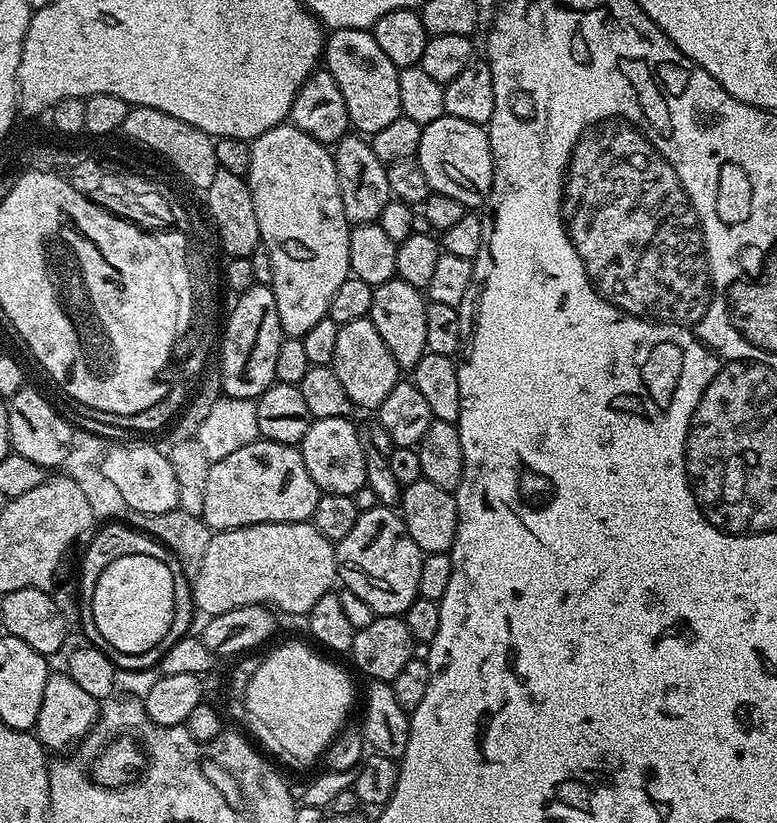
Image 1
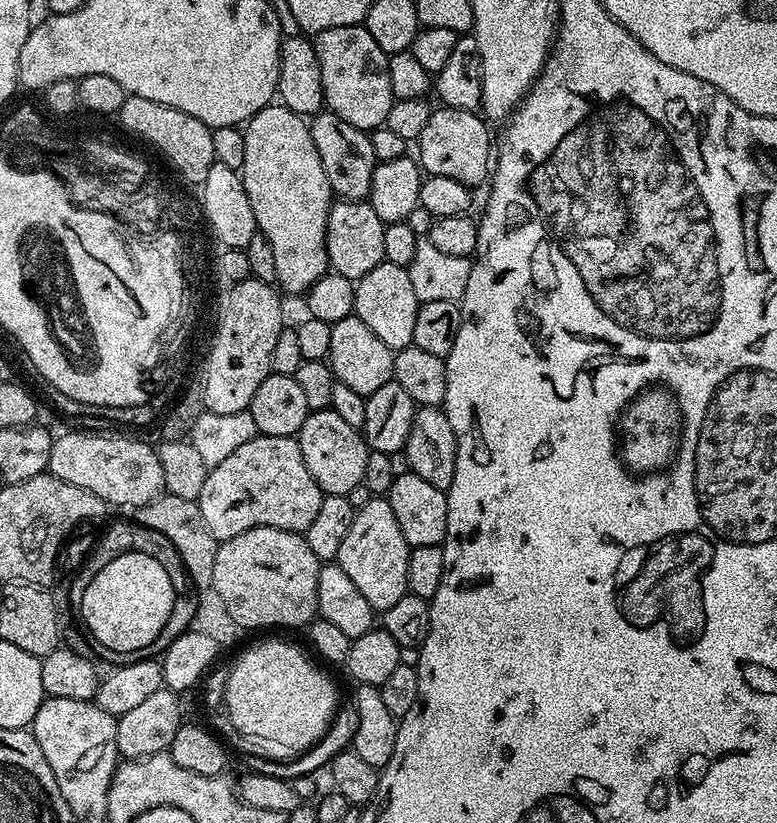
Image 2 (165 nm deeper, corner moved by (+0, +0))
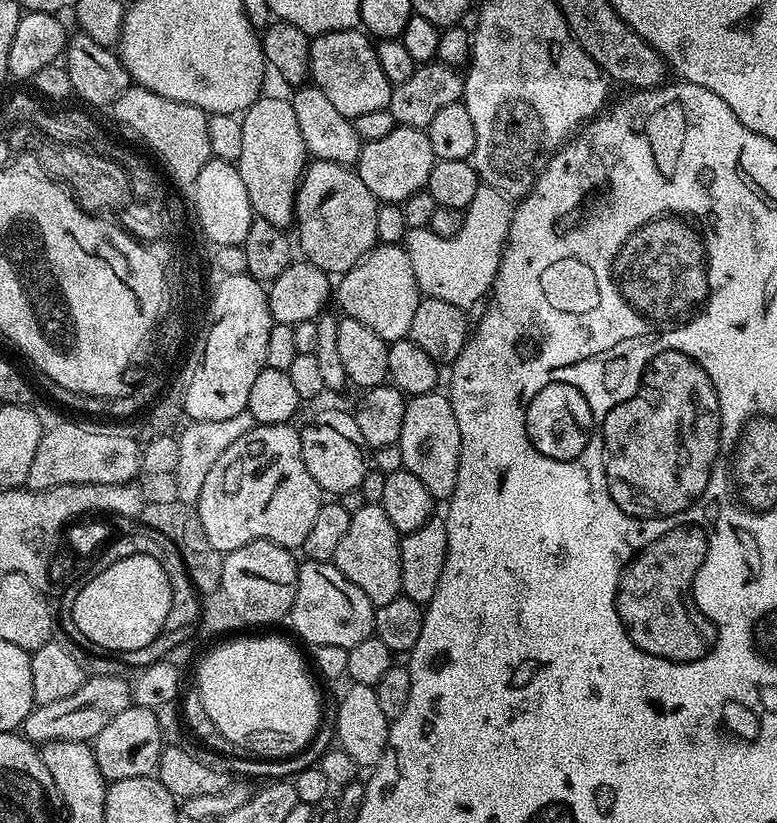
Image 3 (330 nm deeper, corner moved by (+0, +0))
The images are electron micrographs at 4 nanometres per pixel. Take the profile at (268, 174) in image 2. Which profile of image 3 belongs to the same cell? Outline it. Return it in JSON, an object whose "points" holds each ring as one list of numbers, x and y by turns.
{"points":[[261,95,242,113,242,154,238,161,242,186,246,186,246,194,250,198,253,213,266,222,274,222,274,226,287,229,294,220,294,193,298,181,304,175,309,163,308,147,302,142,302,133,298,131,298,117,294,115,291,99,280,96]]}

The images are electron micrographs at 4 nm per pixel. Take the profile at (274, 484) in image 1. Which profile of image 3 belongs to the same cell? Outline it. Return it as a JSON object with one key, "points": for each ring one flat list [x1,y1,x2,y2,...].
{"points":[[291,423,256,424,249,432,242,434,234,446,223,452,222,458,214,462,206,482,202,482,202,494,194,507,202,518,202,530,210,538,210,546,222,554,227,554,246,546,251,540,269,540,289,550,303,549,306,534,310,534,314,518,322,503,322,493,318,482,306,470,302,458,300,433]]}

